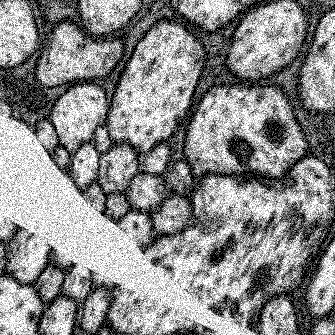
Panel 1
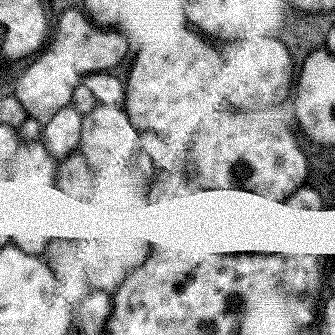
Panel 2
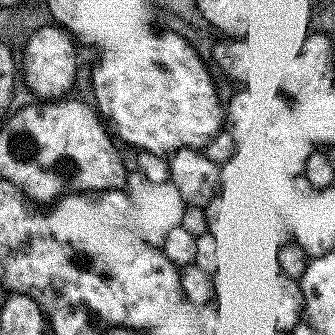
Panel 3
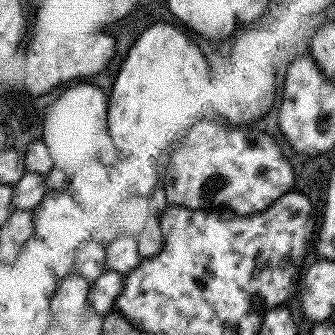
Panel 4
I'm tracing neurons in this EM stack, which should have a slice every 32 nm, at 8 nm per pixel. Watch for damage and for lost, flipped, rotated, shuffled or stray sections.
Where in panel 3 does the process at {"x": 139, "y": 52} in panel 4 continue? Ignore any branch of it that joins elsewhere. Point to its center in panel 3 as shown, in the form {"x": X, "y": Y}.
{"x": 144, "y": 84}

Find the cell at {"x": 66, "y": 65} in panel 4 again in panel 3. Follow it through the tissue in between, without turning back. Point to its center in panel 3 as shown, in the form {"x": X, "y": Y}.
{"x": 304, "y": 68}

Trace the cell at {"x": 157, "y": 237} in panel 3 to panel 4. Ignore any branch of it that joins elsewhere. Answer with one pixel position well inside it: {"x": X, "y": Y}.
{"x": 149, "y": 242}

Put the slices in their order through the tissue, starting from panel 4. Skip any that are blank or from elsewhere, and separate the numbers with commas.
4, 2, 1, 3

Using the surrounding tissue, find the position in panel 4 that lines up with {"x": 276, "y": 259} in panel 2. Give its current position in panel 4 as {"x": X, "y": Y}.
{"x": 254, "y": 222}

